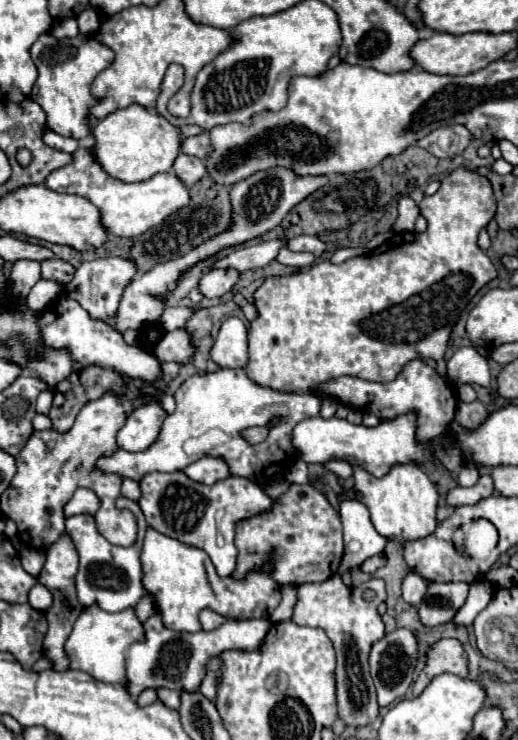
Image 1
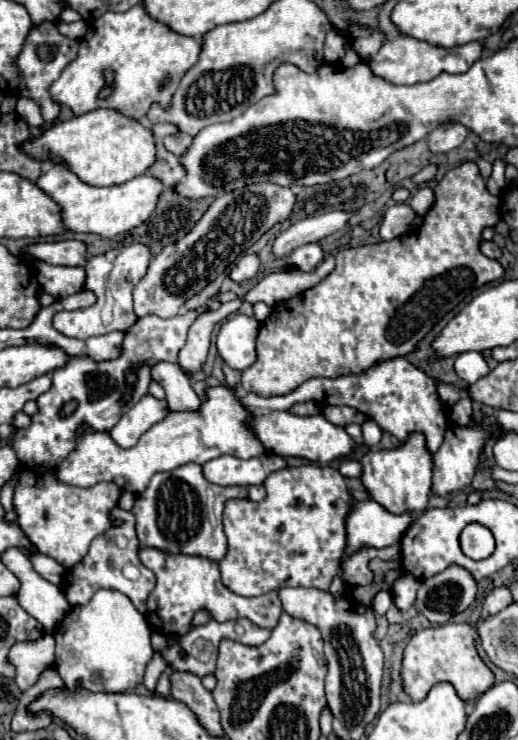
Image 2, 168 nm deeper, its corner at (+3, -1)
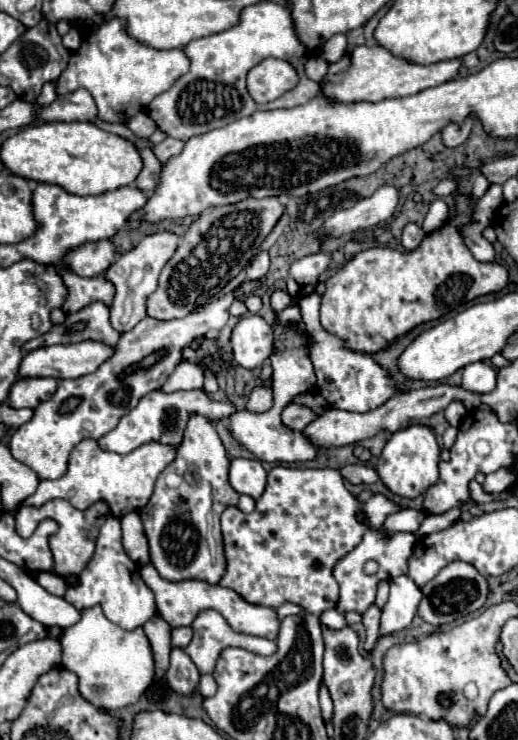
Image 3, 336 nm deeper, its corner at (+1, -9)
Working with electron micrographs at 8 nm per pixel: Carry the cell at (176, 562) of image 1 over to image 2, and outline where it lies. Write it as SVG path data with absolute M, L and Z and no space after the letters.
M155 548L139 550L141 562L153 570L157 584L153 592L147 598L147 618L161 618L161 620L149 620L151 626L155 626L155 632L171 636L171 634L185 634L191 626L191 618L197 610L207 610L217 622L235 620L235 618L249 618L253 624L273 630L279 622L279 616L283 612L281 600L277 592L267 592L257 598L243 598L231 592L227 586L221 584L219 578L219 566L217 562L211 562L201 556L185 556L185 554L165 554Z

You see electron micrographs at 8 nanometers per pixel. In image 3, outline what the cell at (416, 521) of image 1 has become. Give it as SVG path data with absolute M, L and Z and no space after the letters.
M411 424L391 434L383 448L383 454L375 466L379 480L401 498L417 498L425 494L439 480L439 442L435 432L423 424Z

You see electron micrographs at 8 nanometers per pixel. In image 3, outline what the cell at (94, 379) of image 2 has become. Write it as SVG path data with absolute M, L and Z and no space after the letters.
M243 282L243 286L235 292L205 304L201 310L181 320L163 322L149 316L143 318L133 330L121 336L113 348L113 356L105 360L95 372L75 380L59 380L57 392L35 408L35 414L27 424L13 432L9 444L13 458L37 472L41 480L61 478L67 472L69 452L75 448L75 444L79 444L83 438L99 440L111 432L117 422L139 404L143 396L159 390L165 384L171 372L183 362L183 350L187 346L193 346L199 338L219 332L225 326L229 318L227 310L235 296L241 292L253 292L255 288L259 288L257 282Z

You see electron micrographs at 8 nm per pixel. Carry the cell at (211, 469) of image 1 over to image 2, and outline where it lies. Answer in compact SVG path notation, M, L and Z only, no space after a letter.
M263 454L249 460L241 460L235 456L219 456L203 464L205 478L221 486L263 484L265 478L279 468L285 468L285 462L281 456L275 454Z

